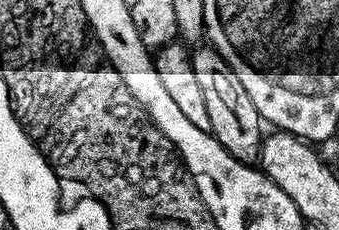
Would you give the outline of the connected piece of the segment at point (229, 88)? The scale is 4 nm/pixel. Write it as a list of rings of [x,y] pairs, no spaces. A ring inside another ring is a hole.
[[[212,47],[192,50],[191,56],[195,75],[199,78],[199,88],[203,90],[203,99],[207,99],[207,115],[211,118],[208,132],[214,139],[235,158],[236,161],[253,163],[260,158],[263,140],[263,122],[255,103],[251,103],[251,95],[247,95],[243,83],[239,83],[239,75],[231,71],[231,67],[218,55]]]

